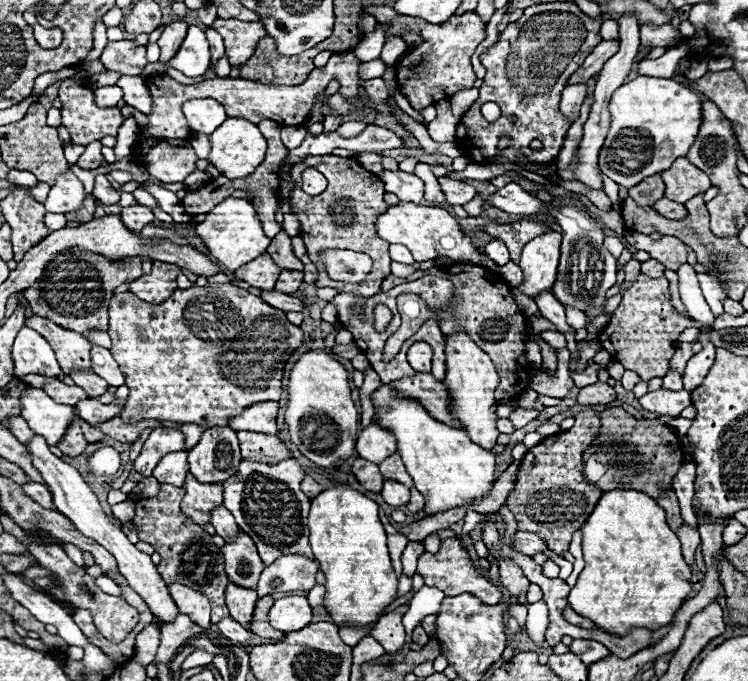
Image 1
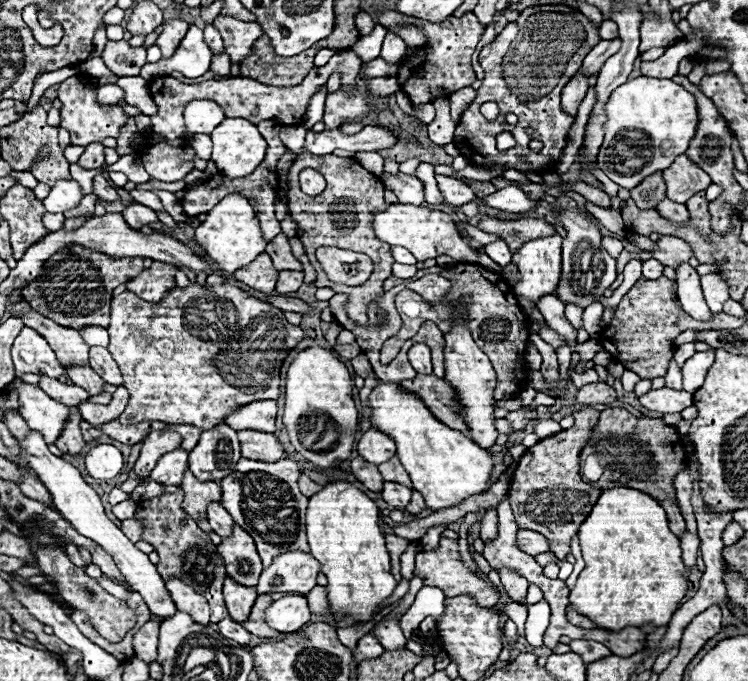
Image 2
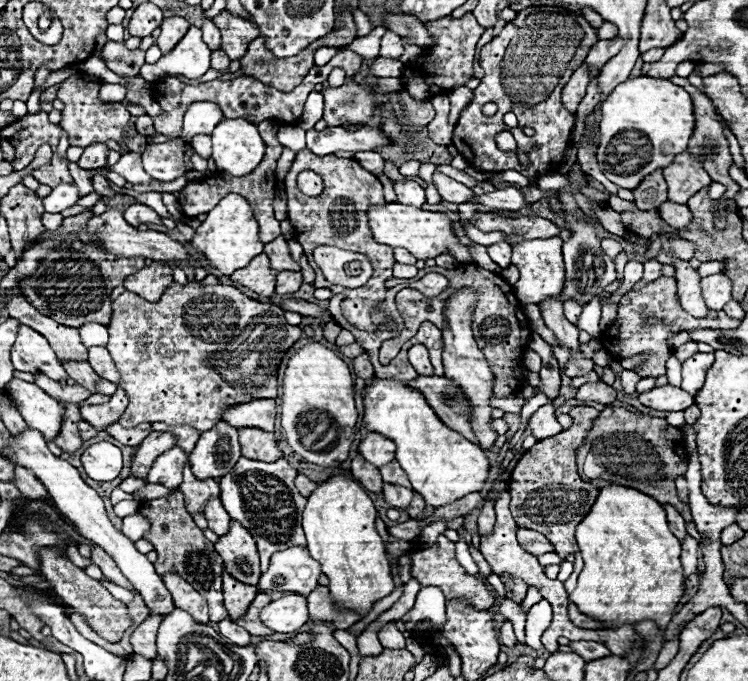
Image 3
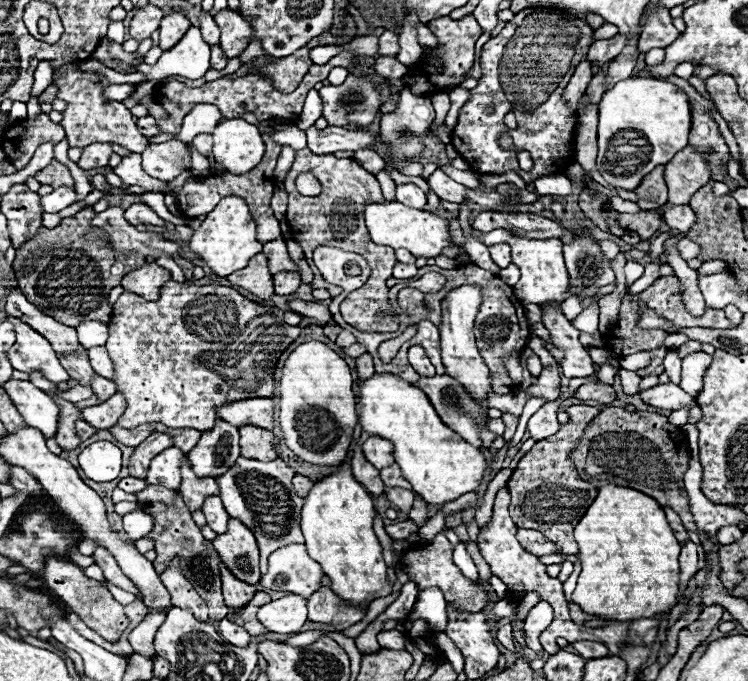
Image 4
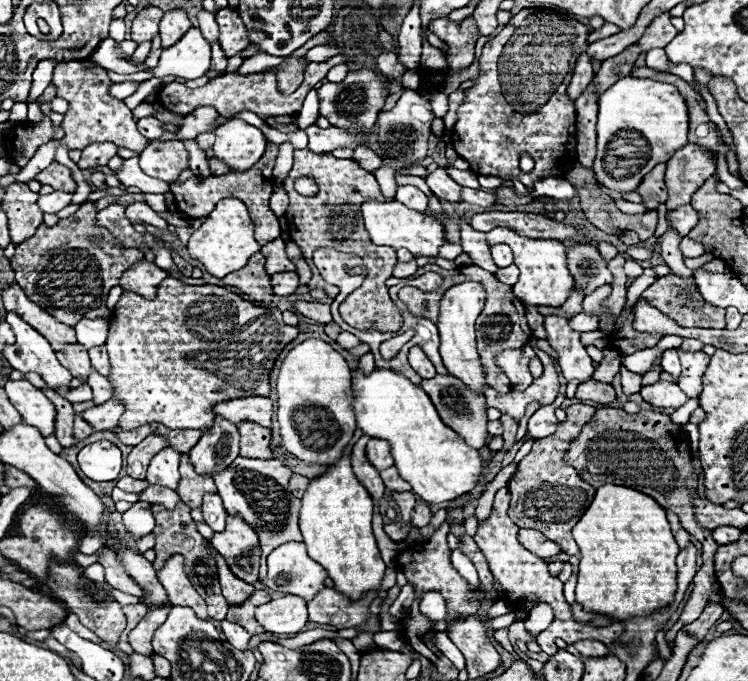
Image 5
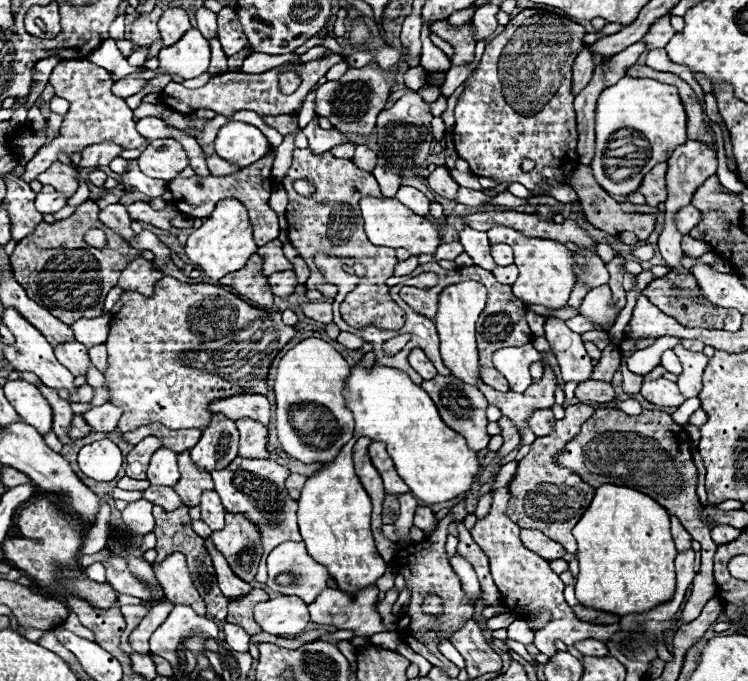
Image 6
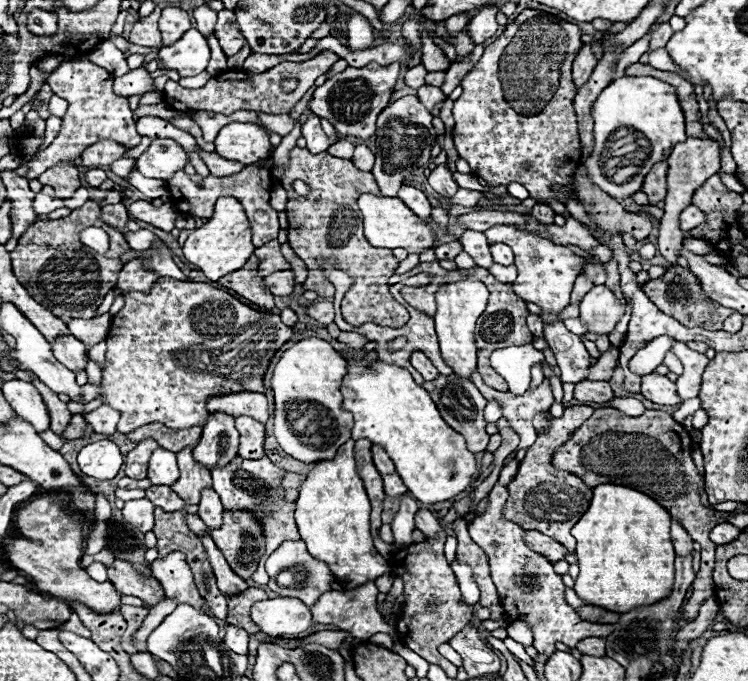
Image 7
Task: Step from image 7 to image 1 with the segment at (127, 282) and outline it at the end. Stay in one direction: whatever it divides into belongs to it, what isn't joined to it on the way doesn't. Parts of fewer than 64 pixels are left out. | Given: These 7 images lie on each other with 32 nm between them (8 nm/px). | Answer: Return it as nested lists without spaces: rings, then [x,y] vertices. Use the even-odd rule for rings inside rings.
[[[154,262],[152,270],[148,274],[142,274],[134,282],[130,282],[128,288],[142,300],[150,304],[160,304],[176,290],[178,272],[180,268],[176,268],[174,264]]]

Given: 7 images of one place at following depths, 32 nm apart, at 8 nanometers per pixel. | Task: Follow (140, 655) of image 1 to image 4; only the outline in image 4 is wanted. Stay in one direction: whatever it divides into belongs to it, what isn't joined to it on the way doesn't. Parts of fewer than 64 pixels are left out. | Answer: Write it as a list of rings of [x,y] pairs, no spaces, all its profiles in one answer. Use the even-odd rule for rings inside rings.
[[[164,610],[162,612],[150,612],[146,614],[146,618],[130,632],[130,644],[134,648],[134,652],[142,654],[142,656],[148,656],[152,658],[156,652],[154,652],[154,634],[156,634],[156,628],[160,628],[160,624],[164,622]]]

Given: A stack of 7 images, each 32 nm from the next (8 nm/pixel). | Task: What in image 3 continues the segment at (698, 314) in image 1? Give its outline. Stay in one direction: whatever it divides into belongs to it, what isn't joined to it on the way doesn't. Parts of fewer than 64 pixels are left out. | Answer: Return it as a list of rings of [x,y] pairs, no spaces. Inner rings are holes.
[[[674,258],[672,266],[676,268],[678,294],[680,294],[680,302],[682,302],[684,310],[692,312],[698,318],[706,316],[708,308],[706,308],[702,292],[700,292],[700,276],[698,276],[698,272],[694,268],[690,268],[690,264],[686,260],[680,260],[680,258]]]

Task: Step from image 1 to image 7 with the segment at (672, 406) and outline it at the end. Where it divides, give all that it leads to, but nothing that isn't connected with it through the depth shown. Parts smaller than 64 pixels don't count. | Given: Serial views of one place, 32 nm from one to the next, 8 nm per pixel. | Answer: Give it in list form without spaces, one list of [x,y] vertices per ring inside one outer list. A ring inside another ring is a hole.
[[[654,372],[644,374],[642,376],[642,394],[656,404],[664,404],[664,406],[680,404],[680,398],[676,396],[676,384],[662,374],[654,374]]]

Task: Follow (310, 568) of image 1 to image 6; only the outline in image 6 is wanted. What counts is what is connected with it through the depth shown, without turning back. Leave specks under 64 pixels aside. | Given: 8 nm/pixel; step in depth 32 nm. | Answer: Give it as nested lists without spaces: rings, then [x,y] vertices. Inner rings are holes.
[[[284,542],[278,548],[274,548],[268,556],[268,586],[274,592],[280,594],[292,594],[292,596],[300,596],[306,604],[312,604],[312,600],[316,600],[316,596],[328,588],[328,580],[330,574],[328,570],[312,560],[312,556],[308,556],[304,542]],[[282,572],[290,572],[294,576],[294,584],[292,586],[280,586],[276,584],[276,576]]]

